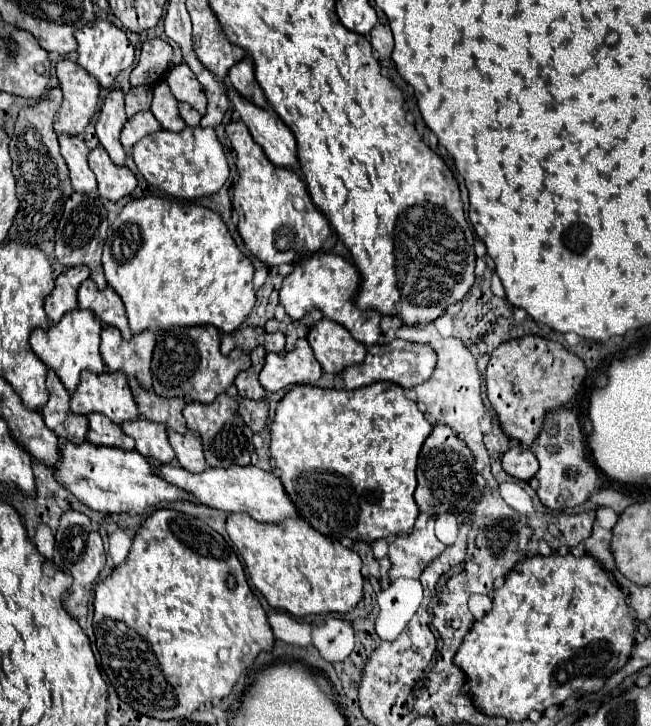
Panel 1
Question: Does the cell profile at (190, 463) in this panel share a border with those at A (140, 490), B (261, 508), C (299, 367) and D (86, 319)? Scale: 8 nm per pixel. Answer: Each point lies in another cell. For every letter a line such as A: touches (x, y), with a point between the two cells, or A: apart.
A: apart
B: touches (190, 471)
C: apart
D: apart

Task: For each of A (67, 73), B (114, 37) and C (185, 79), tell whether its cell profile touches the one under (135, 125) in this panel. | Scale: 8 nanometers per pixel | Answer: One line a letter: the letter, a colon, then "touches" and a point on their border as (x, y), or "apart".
A: apart
B: apart
C: apart

